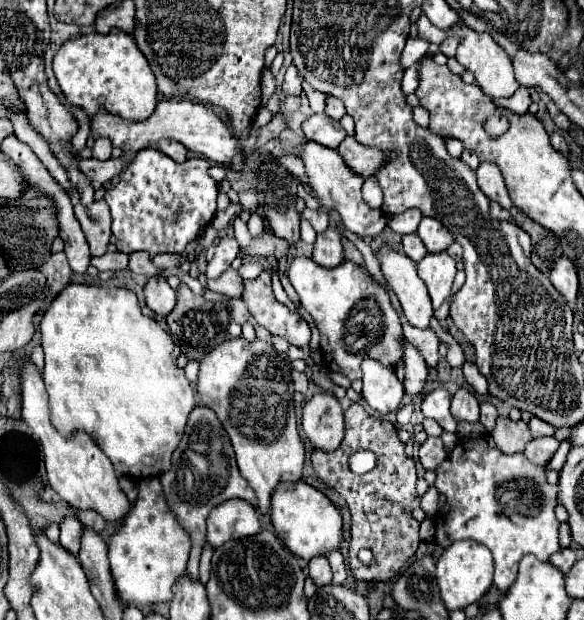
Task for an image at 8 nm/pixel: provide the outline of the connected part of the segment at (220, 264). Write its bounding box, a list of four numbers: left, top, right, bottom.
[206,237,238,279]

